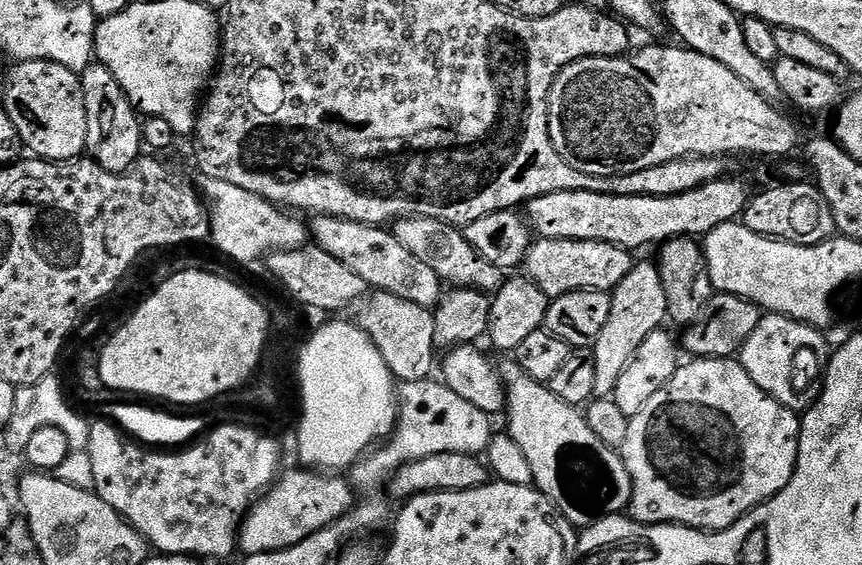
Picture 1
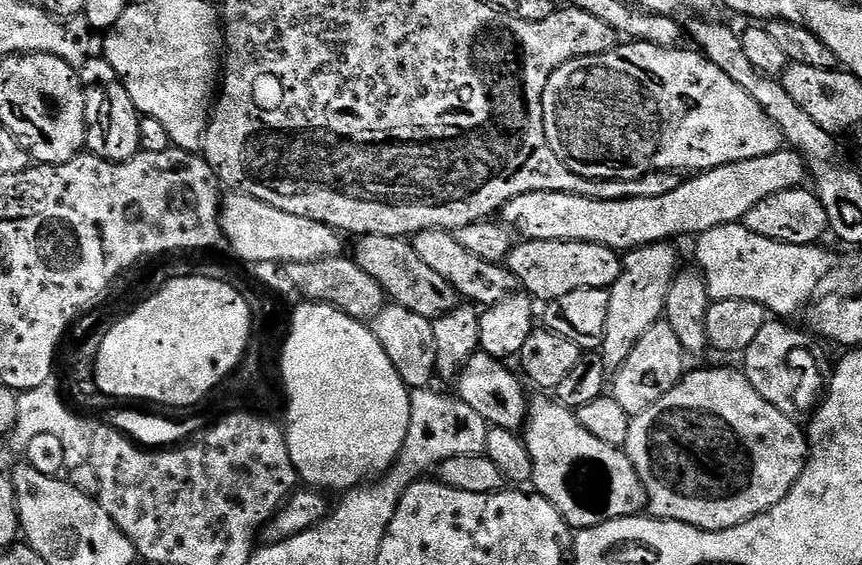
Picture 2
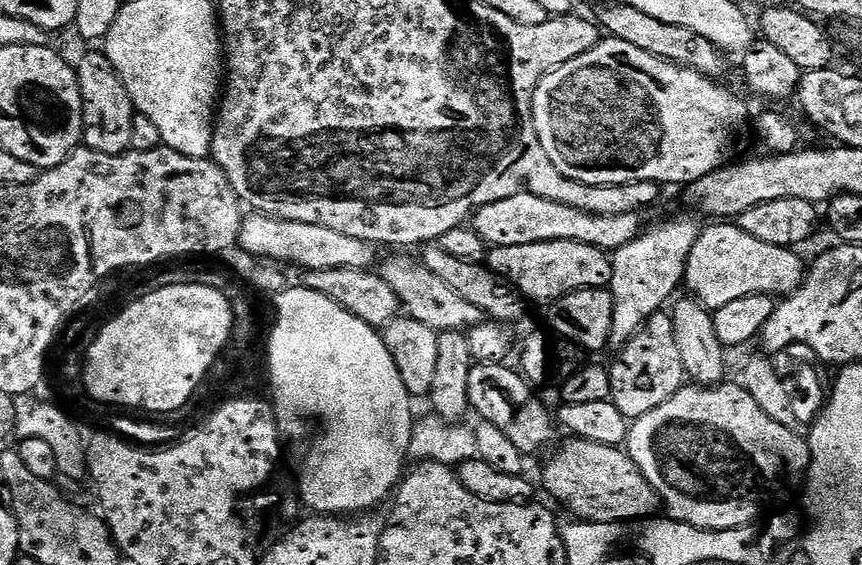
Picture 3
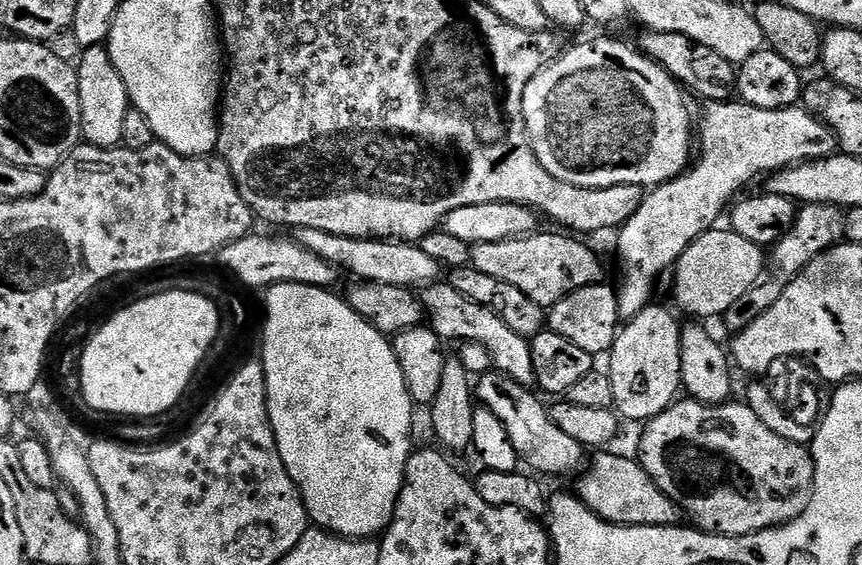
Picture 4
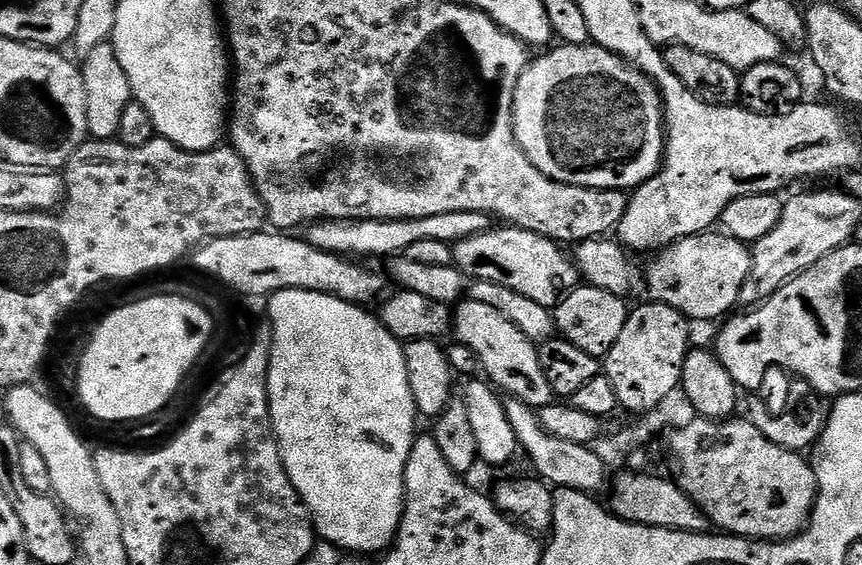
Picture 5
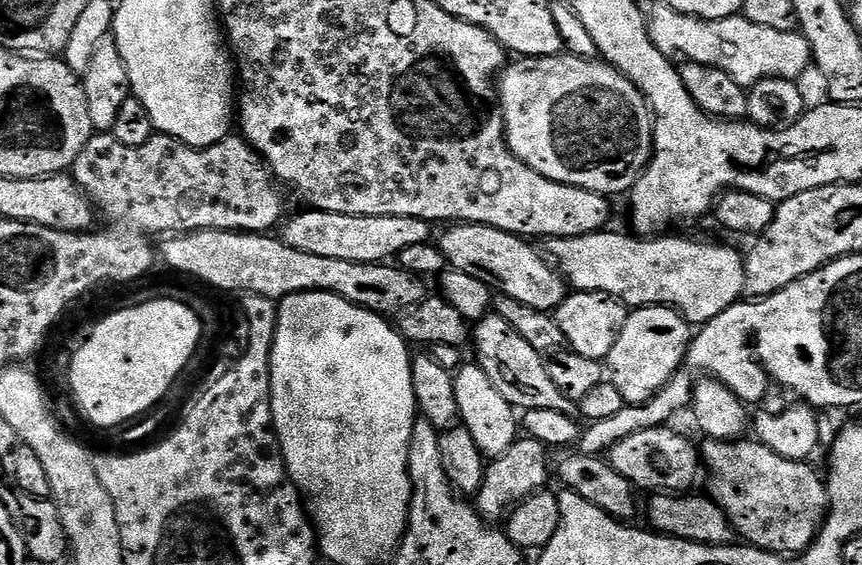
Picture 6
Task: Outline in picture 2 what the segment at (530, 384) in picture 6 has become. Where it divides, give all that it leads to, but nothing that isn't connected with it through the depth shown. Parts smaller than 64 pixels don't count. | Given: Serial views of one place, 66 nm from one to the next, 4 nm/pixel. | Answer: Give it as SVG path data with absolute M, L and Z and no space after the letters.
M370 234L361 236L355 241L356 264L370 276L378 286L382 286L385 297L391 303L402 306L406 310L414 310L414 314L422 314L422 318L435 320L437 316L445 316L450 310L458 306L458 297L454 286L446 282L414 250L414 246L407 239L399 236L383 236Z

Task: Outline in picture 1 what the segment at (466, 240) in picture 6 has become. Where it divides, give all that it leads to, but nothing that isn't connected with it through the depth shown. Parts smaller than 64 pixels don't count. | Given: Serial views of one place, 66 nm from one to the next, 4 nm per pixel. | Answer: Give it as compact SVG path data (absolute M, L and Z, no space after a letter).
M537 239L524 256L522 272L533 280L549 298L567 292L598 290L611 293L612 289L630 274L634 263L633 253L627 248L619 248L610 242L590 242L589 240L546 240Z

